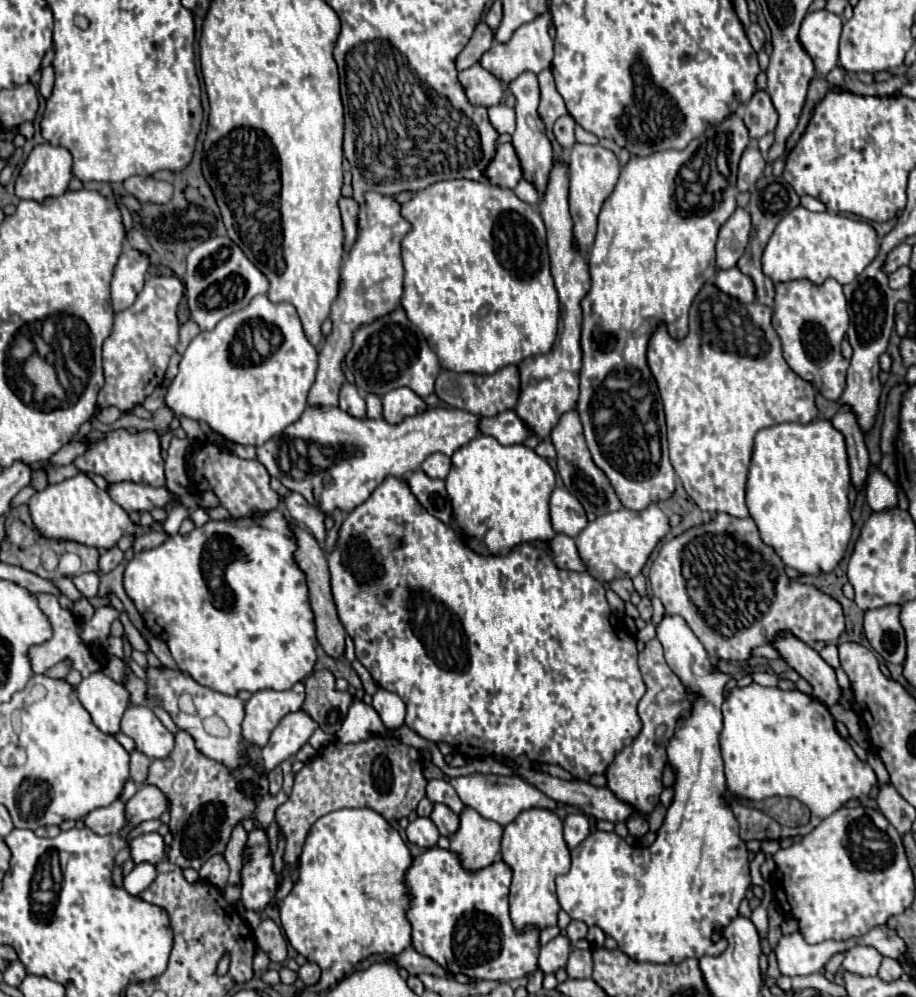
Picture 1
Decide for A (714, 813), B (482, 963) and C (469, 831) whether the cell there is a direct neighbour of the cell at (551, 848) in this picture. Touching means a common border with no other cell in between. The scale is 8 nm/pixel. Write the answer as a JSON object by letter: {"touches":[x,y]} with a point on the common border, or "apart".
{"A":{"touches":[558,876]},"B":{"touches":[509,901]},"C":{"touches":[500,841]}}

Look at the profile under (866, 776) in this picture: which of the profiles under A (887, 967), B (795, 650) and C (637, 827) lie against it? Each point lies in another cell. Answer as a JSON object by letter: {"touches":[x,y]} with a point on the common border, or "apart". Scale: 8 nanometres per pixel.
{"A":"apart","B":{"touches":[819,701]},"C":"apart"}

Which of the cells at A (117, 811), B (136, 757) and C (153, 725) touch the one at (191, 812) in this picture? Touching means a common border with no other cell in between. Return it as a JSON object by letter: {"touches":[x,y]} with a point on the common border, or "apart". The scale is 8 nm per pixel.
{"A":"apart","B":{"touches":[147,771]},"C":{"touches":[169,753]}}

